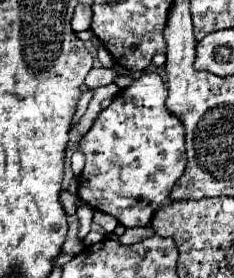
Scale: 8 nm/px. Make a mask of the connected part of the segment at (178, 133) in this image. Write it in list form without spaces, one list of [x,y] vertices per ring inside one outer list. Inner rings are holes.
[[[147,72],[113,98],[113,102],[97,116],[91,130],[79,142],[79,148],[85,154],[85,168],[79,176],[77,190],[79,198],[93,210],[111,214],[125,228],[149,224],[153,212],[169,196],[173,184],[181,178],[187,164],[183,124],[173,114],[169,114],[165,100],[167,88],[163,84],[163,78],[157,72]]]

